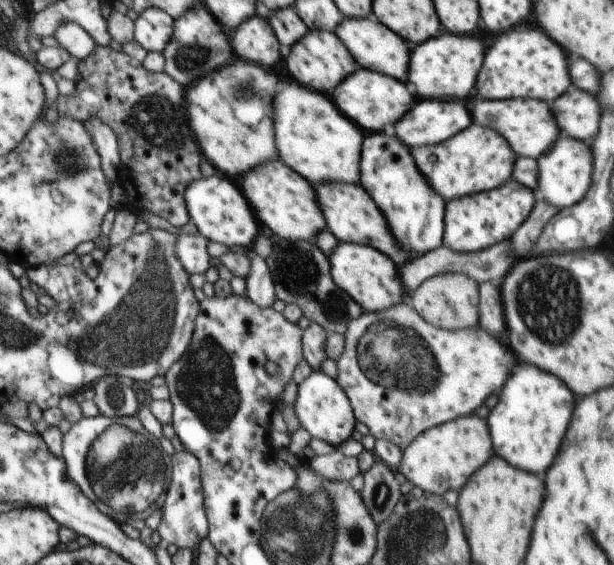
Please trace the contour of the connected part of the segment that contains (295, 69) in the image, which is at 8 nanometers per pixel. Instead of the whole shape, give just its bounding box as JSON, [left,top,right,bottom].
[285,30,358,89]

